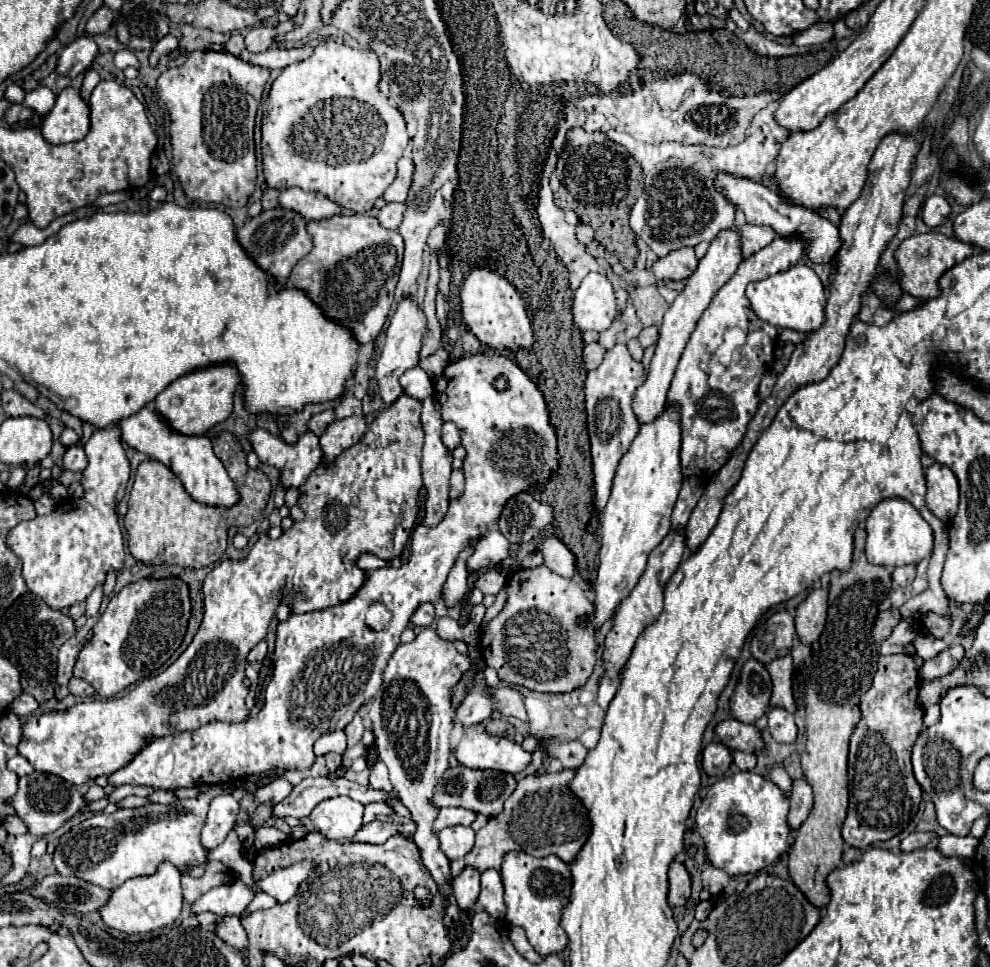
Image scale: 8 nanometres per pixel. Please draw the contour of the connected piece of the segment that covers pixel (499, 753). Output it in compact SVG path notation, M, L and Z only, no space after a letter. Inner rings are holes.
M480 725L464 727L462 741L454 749L454 755L458 763L470 769L496 769L512 775L530 763L530 753L518 743L506 737L492 737Z

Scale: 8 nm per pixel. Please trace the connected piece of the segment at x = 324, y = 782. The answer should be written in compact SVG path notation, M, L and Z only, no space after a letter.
M308 777L302 783L298 783L292 793L274 805L274 815L276 817L296 817L296 819L304 819L312 813L312 809L326 799L332 797L340 797L340 795L348 795L354 801L360 801L362 805L374 803L374 801L384 801L388 797L398 799L396 793L386 793L386 791L374 791L372 787L362 787L358 783L352 783L348 779L328 779L328 777Z

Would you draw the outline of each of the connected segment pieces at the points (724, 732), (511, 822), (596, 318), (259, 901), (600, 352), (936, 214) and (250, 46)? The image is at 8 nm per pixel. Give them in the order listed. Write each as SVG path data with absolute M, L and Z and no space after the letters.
M726 719L726 721L720 721L714 729L716 737L728 745L728 749L736 751L748 751L748 753L756 753L764 747L762 743L762 737L760 737L760 731L750 725L750 723L742 723L738 719Z
M564 769L556 775L544 773L524 777L516 791L506 799L502 813L490 817L488 825L476 833L474 849L460 861L450 863L452 879L458 877L468 865L480 873L486 869L500 869L508 851L524 851L532 857L546 857L554 853L564 863L572 863L592 831L584 803L570 791L570 781L574 775L574 771Z
M588 273L574 291L574 323L580 331L606 331L618 317L614 287L604 273Z
M258 893L258 895L252 899L252 903L246 907L246 911L244 911L240 917L244 919L244 917L248 917L248 913L252 913L252 911L256 911L256 909L270 909L270 907L274 907L274 905L276 905L276 901L274 901L272 897L264 895L264 893Z
M600 343L584 345L584 363L586 363L586 369L588 371L596 369L600 365L600 361L604 361L604 353L606 353L606 349Z
M930 195L922 203L922 221L928 227L938 227L948 217L948 213L950 213L950 205L942 195Z
M252 27L246 33L246 49L250 53L262 53L270 47L270 43L276 37L276 29L268 29L268 27Z

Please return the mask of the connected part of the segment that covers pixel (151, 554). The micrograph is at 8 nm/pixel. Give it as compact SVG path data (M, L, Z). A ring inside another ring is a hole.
M220 433L212 439L213 450L222 461L228 475L238 485L242 499L230 509L200 505L182 487L178 477L160 461L144 461L134 479L134 487L128 499L128 513L124 527L128 529L128 551L138 563L144 565L180 565L184 569L202 569L216 561L226 551L228 529L252 525L266 509L270 497L270 481L264 473L246 465L246 455L230 433Z

